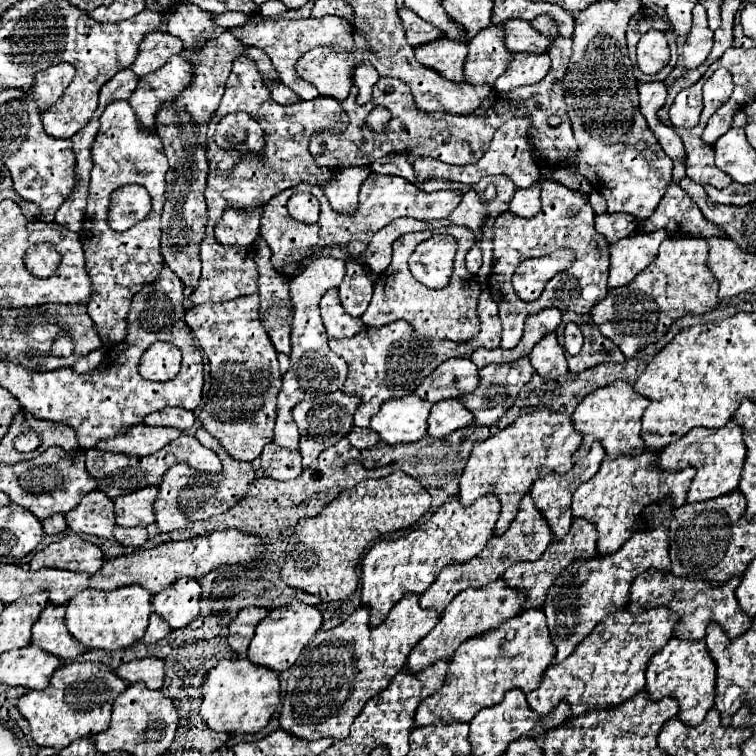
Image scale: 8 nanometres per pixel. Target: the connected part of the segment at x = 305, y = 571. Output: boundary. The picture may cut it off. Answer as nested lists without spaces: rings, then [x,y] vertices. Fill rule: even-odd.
[[[404,471],[388,477],[364,479],[360,485],[342,491],[316,517],[304,517],[286,547],[282,581],[294,589],[320,595],[322,601],[346,601],[358,587],[356,567],[366,547],[384,533],[414,525],[430,509],[432,495],[422,483]]]

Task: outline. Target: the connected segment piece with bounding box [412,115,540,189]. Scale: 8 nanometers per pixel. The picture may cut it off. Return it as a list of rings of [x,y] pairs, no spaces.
[[[518,115],[518,117],[508,119],[502,127],[496,129],[490,149],[482,155],[480,161],[476,161],[472,165],[448,165],[448,163],[442,163],[438,159],[432,159],[432,157],[416,157],[412,161],[416,179],[420,183],[430,181],[430,179],[446,179],[446,181],[460,181],[460,183],[474,185],[486,175],[504,173],[504,175],[508,175],[514,181],[514,185],[518,189],[526,189],[526,187],[534,185],[538,181],[538,177],[540,177],[540,169],[534,163],[530,147],[528,147],[528,129],[530,129],[530,119],[526,115]]]

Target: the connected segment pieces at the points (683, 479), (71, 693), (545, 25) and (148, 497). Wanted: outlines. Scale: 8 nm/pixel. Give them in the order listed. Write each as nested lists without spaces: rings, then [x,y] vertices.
[[[642,451],[638,455],[618,455],[616,459],[604,459],[598,473],[582,483],[572,497],[572,513],[574,517],[590,519],[598,529],[598,553],[608,555],[618,551],[622,543],[636,529],[636,517],[650,503],[658,503],[660,499],[672,499],[674,507],[686,503],[686,491],[690,481],[694,479],[694,469],[686,467],[680,471],[664,471],[656,465],[660,451]]]
[[[68,663],[54,671],[50,685],[42,691],[28,691],[18,699],[18,709],[30,723],[38,747],[62,749],[80,737],[94,737],[108,729],[114,699],[126,689],[126,681],[114,675],[104,663]]]
[[[546,15],[536,17],[536,19],[532,21],[532,27],[534,27],[538,33],[542,33],[544,37],[548,37],[548,39],[552,39],[552,37],[556,37],[556,35],[558,35],[556,25],[554,25],[554,23],[552,23],[552,19],[548,19]]]
[[[144,487],[128,495],[114,499],[116,525],[120,527],[148,527],[154,521],[152,503],[156,499],[158,487]]]

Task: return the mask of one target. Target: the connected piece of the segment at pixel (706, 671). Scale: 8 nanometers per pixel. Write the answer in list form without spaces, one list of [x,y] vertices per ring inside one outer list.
[[[672,637],[658,653],[648,661],[646,669],[646,691],[652,699],[662,699],[666,695],[676,697],[680,703],[680,719],[688,725],[698,725],[704,721],[708,709],[714,707],[714,683],[716,683],[716,663],[710,659],[706,641],[682,641]]]

